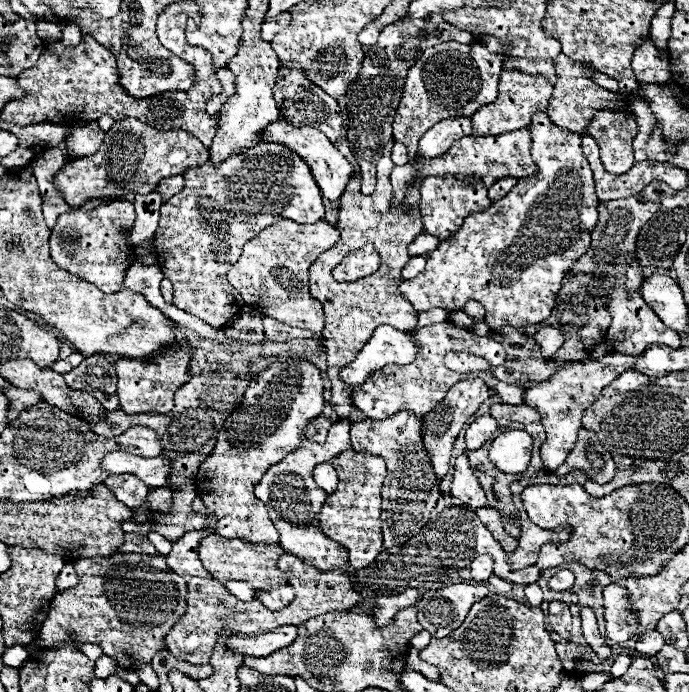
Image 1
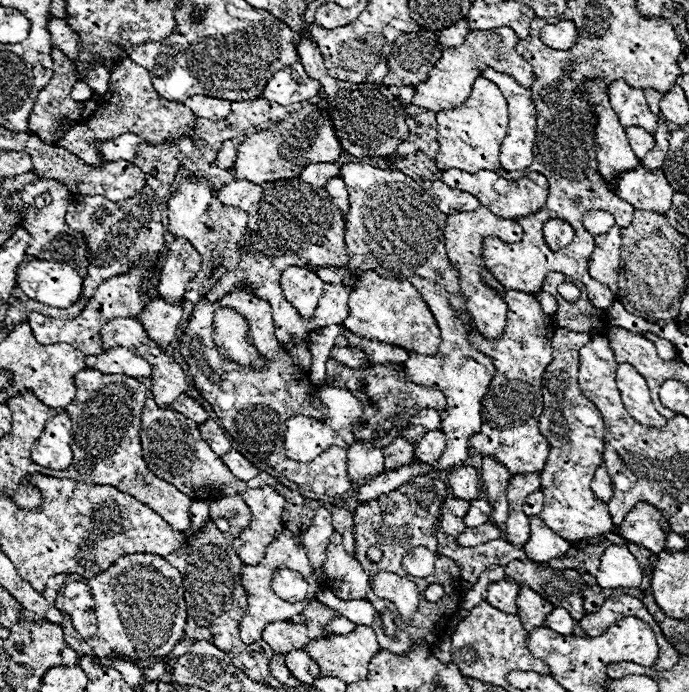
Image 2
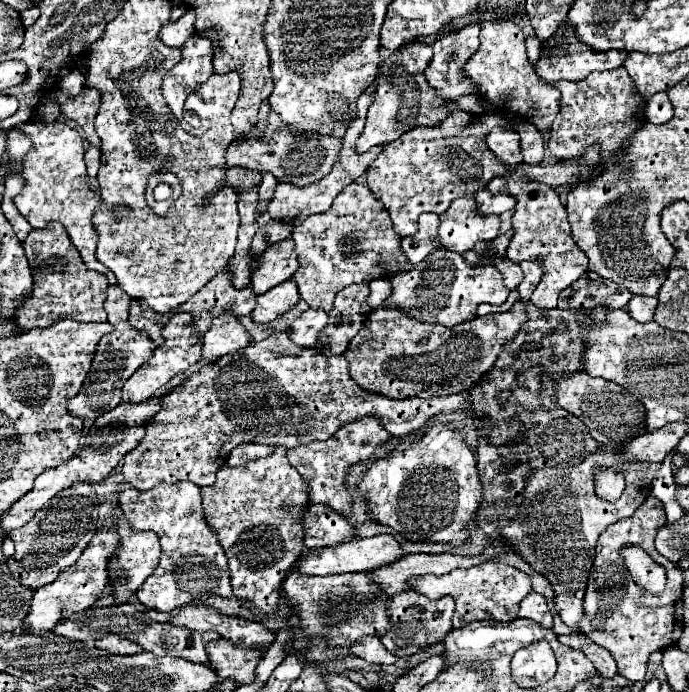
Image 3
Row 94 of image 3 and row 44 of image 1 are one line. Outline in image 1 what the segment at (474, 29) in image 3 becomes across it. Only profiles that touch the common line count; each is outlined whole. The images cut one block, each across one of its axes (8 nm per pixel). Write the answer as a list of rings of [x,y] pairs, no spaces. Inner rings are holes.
[[[442,42],[428,48],[420,60],[408,70],[402,100],[394,116],[394,140],[406,144],[408,156],[414,158],[418,142],[442,116],[472,116],[482,104],[490,104],[498,96],[498,76],[502,72],[504,54],[490,52],[482,44],[464,46],[458,42]]]

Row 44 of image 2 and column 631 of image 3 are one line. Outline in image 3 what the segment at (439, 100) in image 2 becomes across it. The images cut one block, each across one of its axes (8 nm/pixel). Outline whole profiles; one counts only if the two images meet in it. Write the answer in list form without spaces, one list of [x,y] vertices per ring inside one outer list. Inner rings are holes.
[[[600,446],[594,454],[590,454],[586,460],[582,460],[574,466],[552,466],[552,468],[546,468],[546,470],[528,472],[526,484],[524,484],[524,502],[520,506],[520,514],[516,518],[512,518],[508,528],[502,528],[500,534],[498,534],[500,540],[504,540],[518,556],[522,556],[522,560],[526,564],[530,564],[532,570],[542,574],[552,584],[554,594],[556,594],[554,602],[556,602],[558,616],[572,630],[578,630],[578,622],[582,620],[582,598],[584,598],[584,588],[586,588],[586,582],[588,582],[588,576],[590,576],[598,536],[610,524],[614,524],[622,518],[628,518],[630,514],[634,514],[638,510],[638,506],[650,496],[650,482],[654,478],[654,472],[660,468],[660,464],[648,464],[648,462],[626,462],[626,460],[622,462],[620,450],[622,450],[622,446],[618,446],[618,448],[616,446]],[[598,464],[602,468],[624,472],[626,488],[616,502],[602,502],[594,494],[592,470]]]

